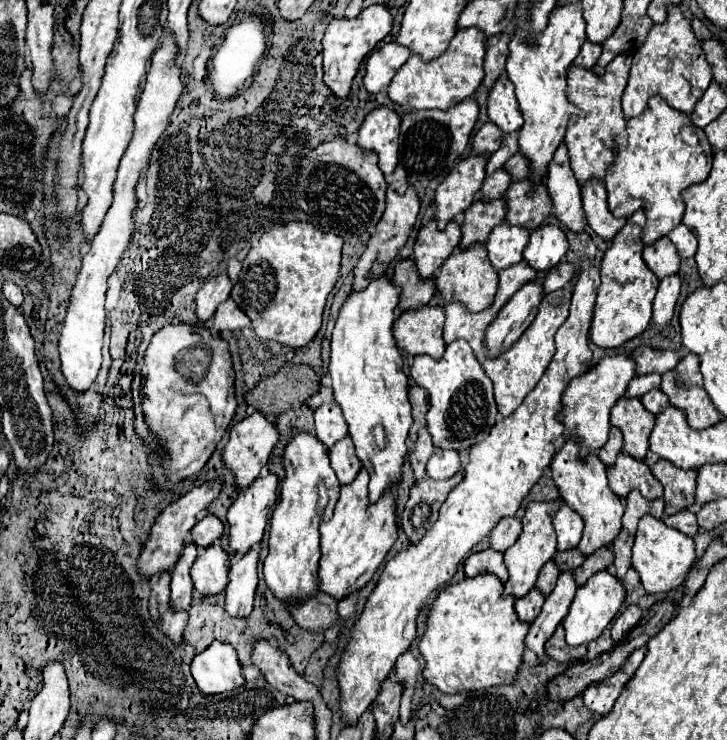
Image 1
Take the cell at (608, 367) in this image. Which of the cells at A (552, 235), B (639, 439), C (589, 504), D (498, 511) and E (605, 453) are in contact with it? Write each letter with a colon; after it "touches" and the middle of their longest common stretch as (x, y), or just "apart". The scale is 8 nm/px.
A: apart
B: touches (615, 403)
C: touches (581, 446)
D: touches (562, 398)
E: touches (606, 440)

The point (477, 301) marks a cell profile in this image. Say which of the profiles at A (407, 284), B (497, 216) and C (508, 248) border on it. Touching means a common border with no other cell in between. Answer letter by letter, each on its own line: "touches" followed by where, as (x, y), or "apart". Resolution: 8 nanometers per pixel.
A: touches (435, 283)
B: touches (471, 244)
C: touches (489, 257)

